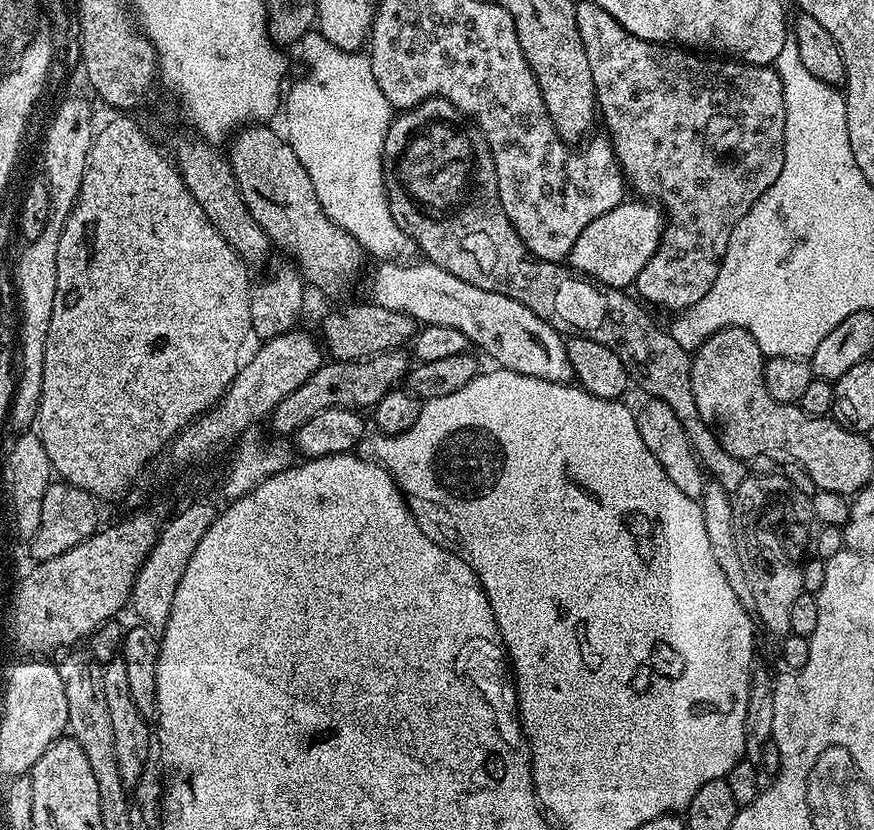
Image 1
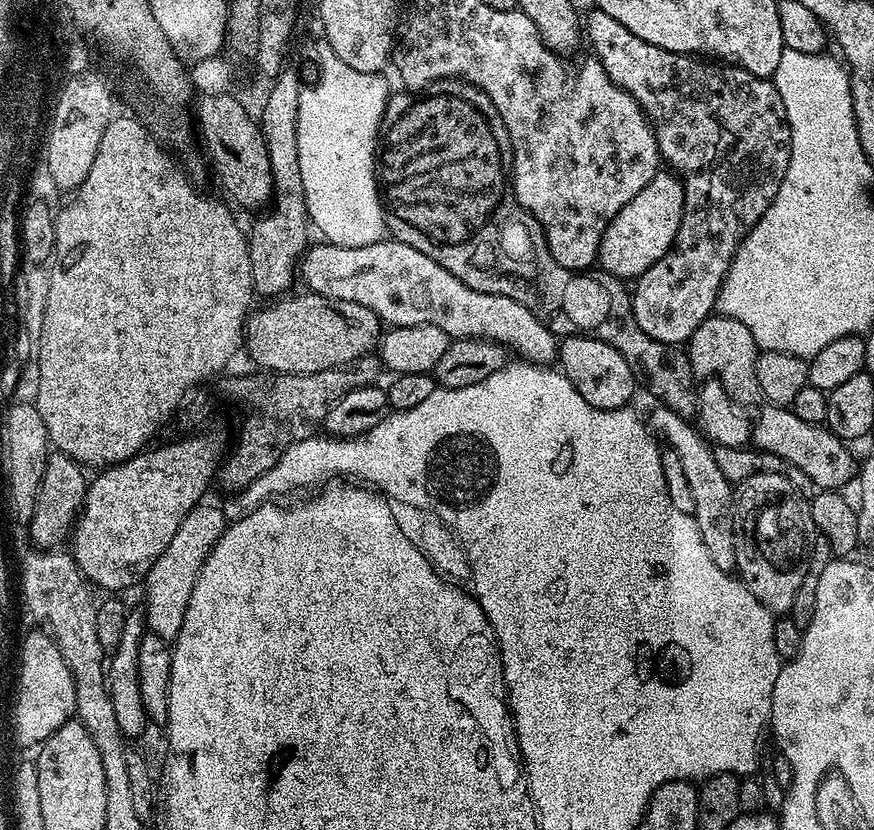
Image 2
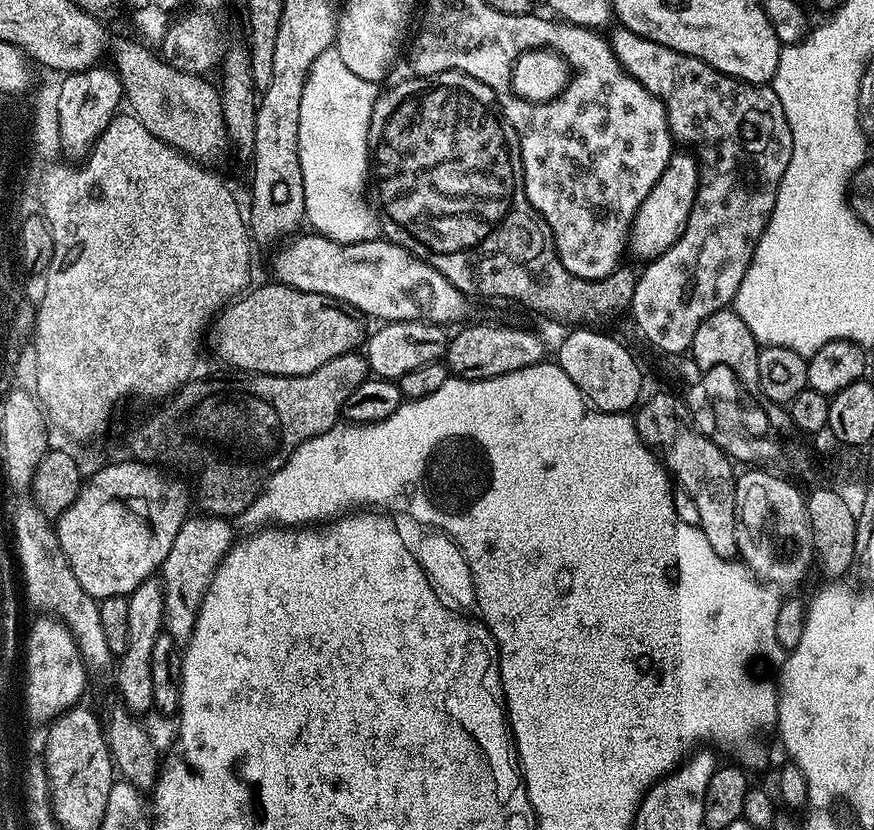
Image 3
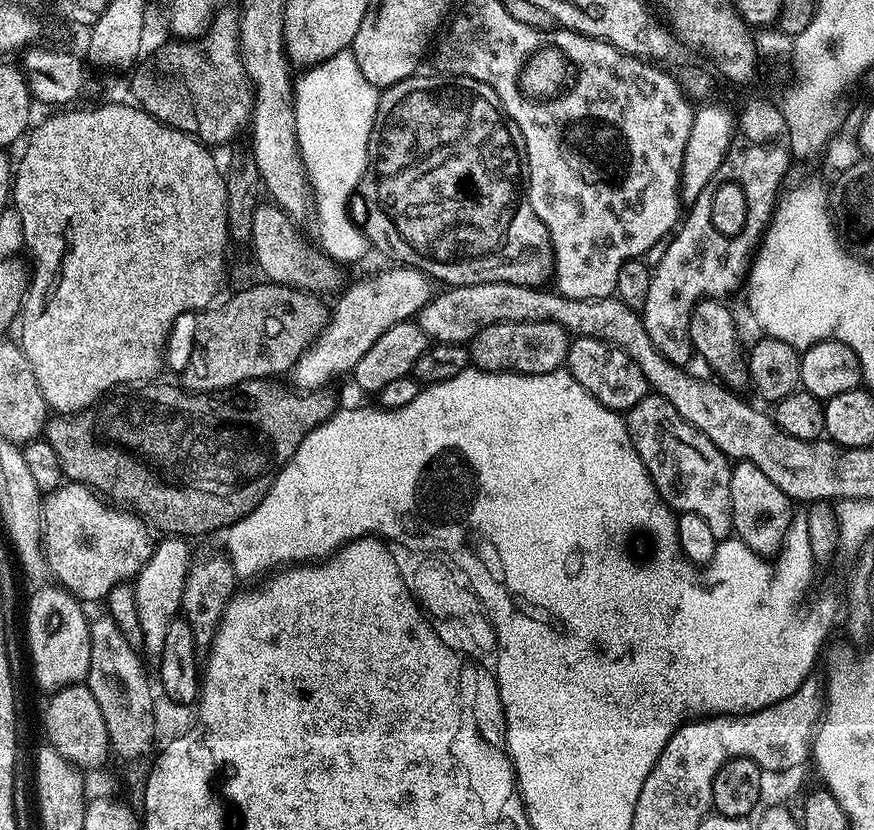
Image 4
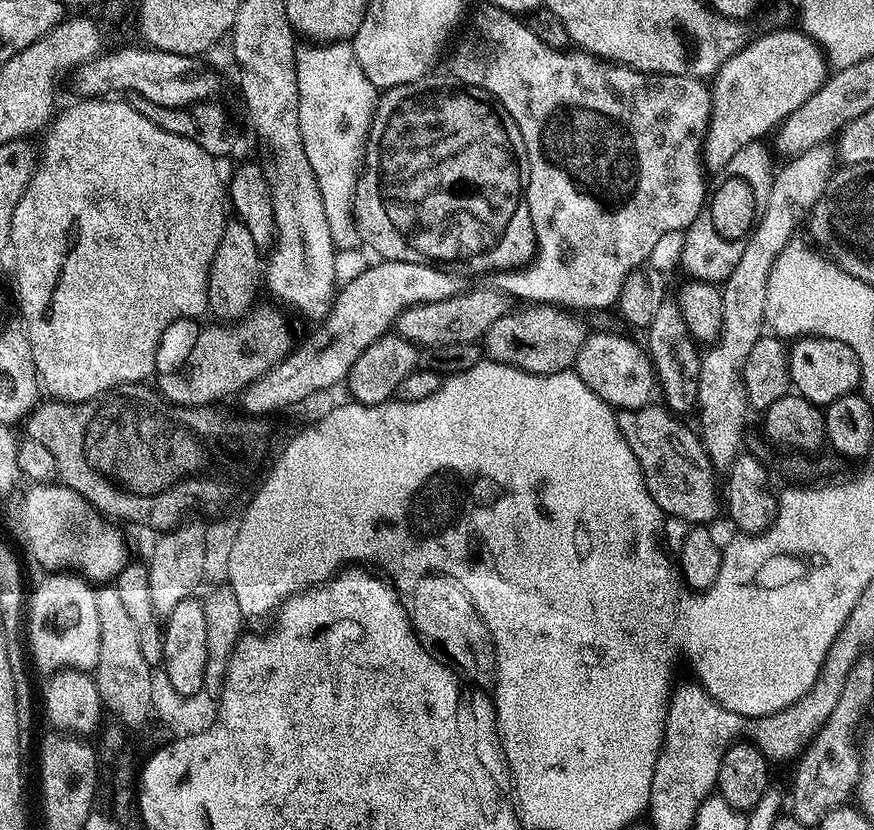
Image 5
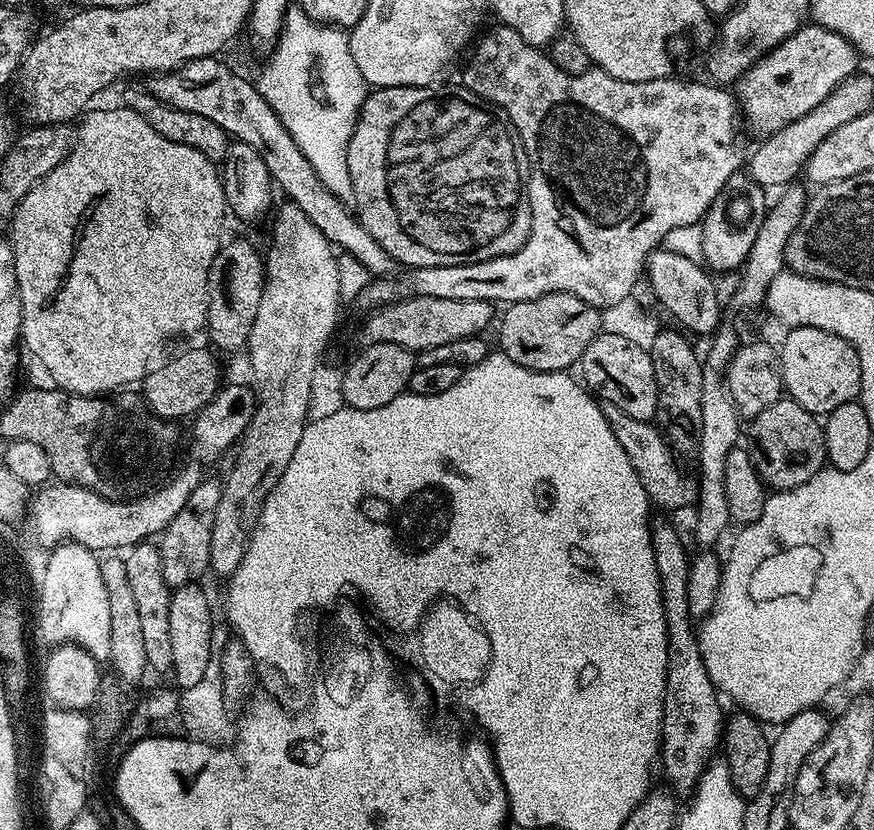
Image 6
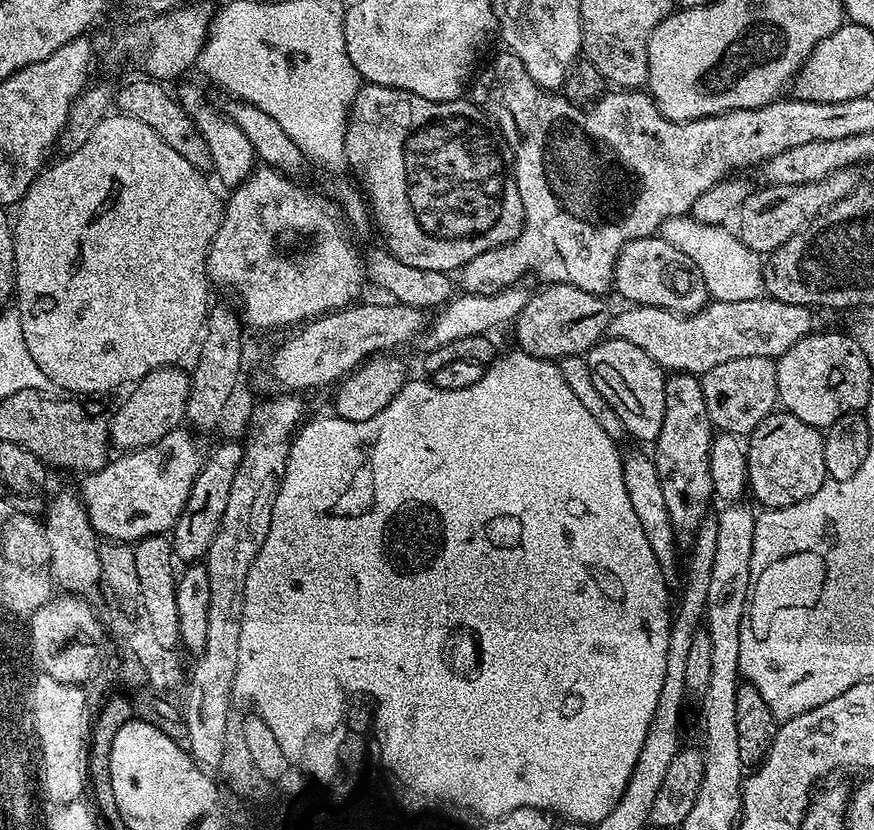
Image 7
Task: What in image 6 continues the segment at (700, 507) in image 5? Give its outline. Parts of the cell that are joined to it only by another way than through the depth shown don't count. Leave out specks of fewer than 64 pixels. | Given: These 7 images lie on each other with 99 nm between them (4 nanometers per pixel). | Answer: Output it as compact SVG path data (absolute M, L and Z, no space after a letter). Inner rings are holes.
M603 403L601 408L603 416L607 418L608 424L614 430L614 436L617 438L618 444L622 446L626 451L626 456L630 458L631 465L634 466L649 501L655 507L657 504L660 508L691 509L696 502L697 481L695 479L687 480L684 477L683 470L676 465L676 460L672 454L673 449L661 429L659 427L654 428L655 425L651 421L634 419L634 417L628 416L613 404Z

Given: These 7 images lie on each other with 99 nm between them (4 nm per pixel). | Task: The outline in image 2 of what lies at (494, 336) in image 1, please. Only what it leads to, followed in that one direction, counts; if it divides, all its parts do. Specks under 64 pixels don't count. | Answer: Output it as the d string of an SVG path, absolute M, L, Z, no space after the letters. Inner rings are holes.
M391 238L378 241L370 246L347 248L327 242L313 243L305 251L298 264L298 276L305 280L307 291L316 292L320 296L338 298L346 302L360 303L380 317L385 325L401 328L402 326L418 326L433 324L438 330L446 330L450 338L461 340L493 340L503 344L505 349L517 352L517 357L527 363L548 366L557 359L558 340L552 329L546 327L530 309L522 306L522 302L514 302L514 298L506 298L502 294L486 294L478 290L470 290L450 270L438 266L434 258L426 258L422 250L414 250L414 246L406 246Z

